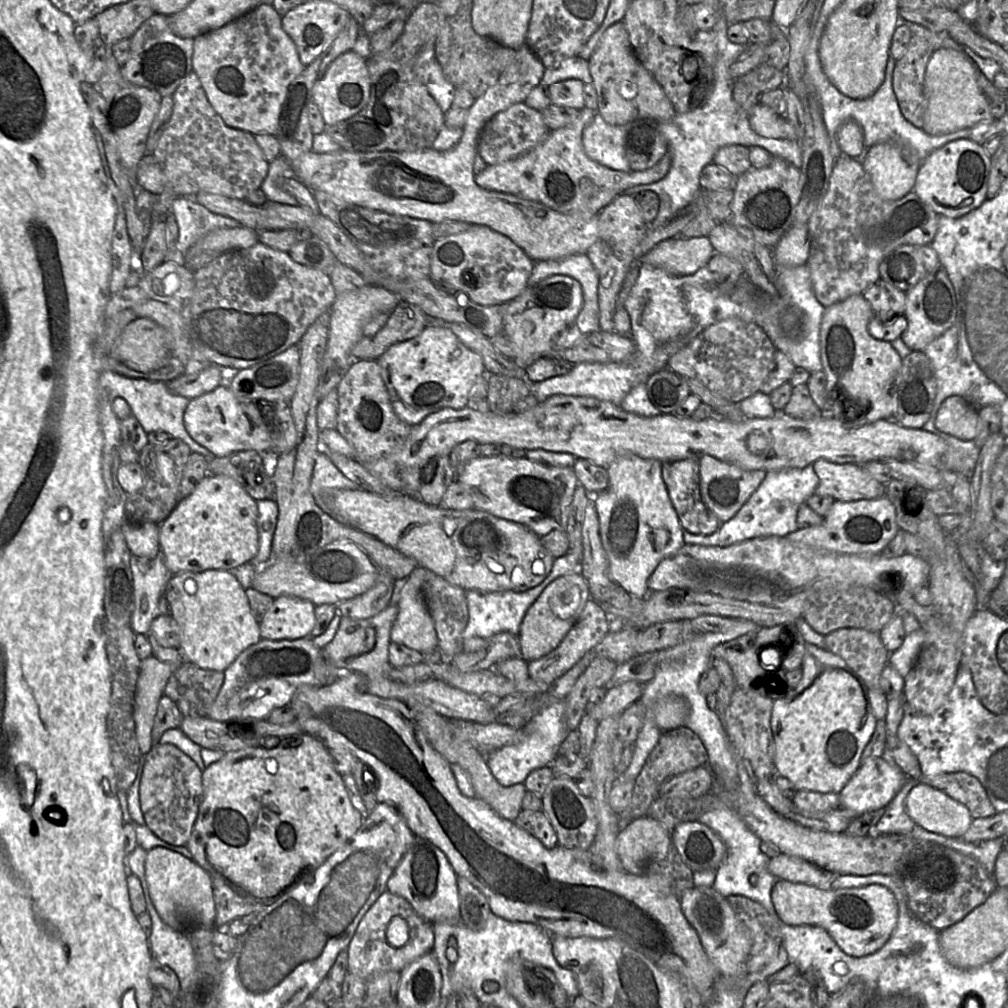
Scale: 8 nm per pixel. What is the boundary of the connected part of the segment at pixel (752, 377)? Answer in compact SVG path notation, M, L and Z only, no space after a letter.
M730 318L707 327L672 355L667 367L683 378L699 380L711 392L738 404L760 391L773 369L775 350L772 341L760 326Z

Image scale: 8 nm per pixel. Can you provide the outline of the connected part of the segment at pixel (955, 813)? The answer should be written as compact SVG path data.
M923 782L909 791L905 810L916 825L952 838L961 838L973 819L965 805Z

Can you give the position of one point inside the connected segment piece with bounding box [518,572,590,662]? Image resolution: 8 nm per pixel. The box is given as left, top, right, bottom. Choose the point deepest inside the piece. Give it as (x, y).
(548, 620)

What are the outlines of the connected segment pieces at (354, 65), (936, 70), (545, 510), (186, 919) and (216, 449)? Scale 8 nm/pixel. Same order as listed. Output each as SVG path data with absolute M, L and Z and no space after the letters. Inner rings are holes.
M353 50L338 56L315 83L312 90L313 102L318 106L325 125L334 125L360 112L370 98L371 81L366 59Z
M947 48L934 51L924 79L926 109L923 129L927 134L938 136L971 129L992 118L990 103L978 85L974 67L979 69L963 51Z
M503 454L478 456L456 471L456 480L472 490L475 509L526 526L540 538L555 529L565 529L570 505L578 485L573 467L557 467L532 461L525 456L512 458Z
M155 847L147 852L145 876L155 909L168 926L184 933L215 927L212 877L195 861L166 848Z
M222 385L190 401L184 413L184 425L189 435L217 458L247 450L280 455L290 450L297 441L288 403L240 399L229 387Z

